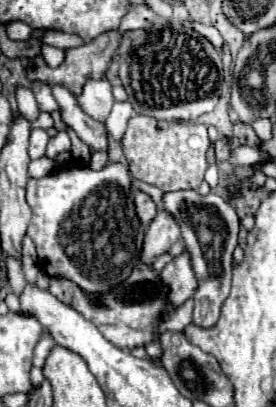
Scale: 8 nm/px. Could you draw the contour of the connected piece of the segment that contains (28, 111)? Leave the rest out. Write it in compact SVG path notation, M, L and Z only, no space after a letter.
M18 86L16 88L16 99L19 112L30 122L35 121L39 115L40 110L38 102L34 98L34 92L30 88L24 88L24 86Z

